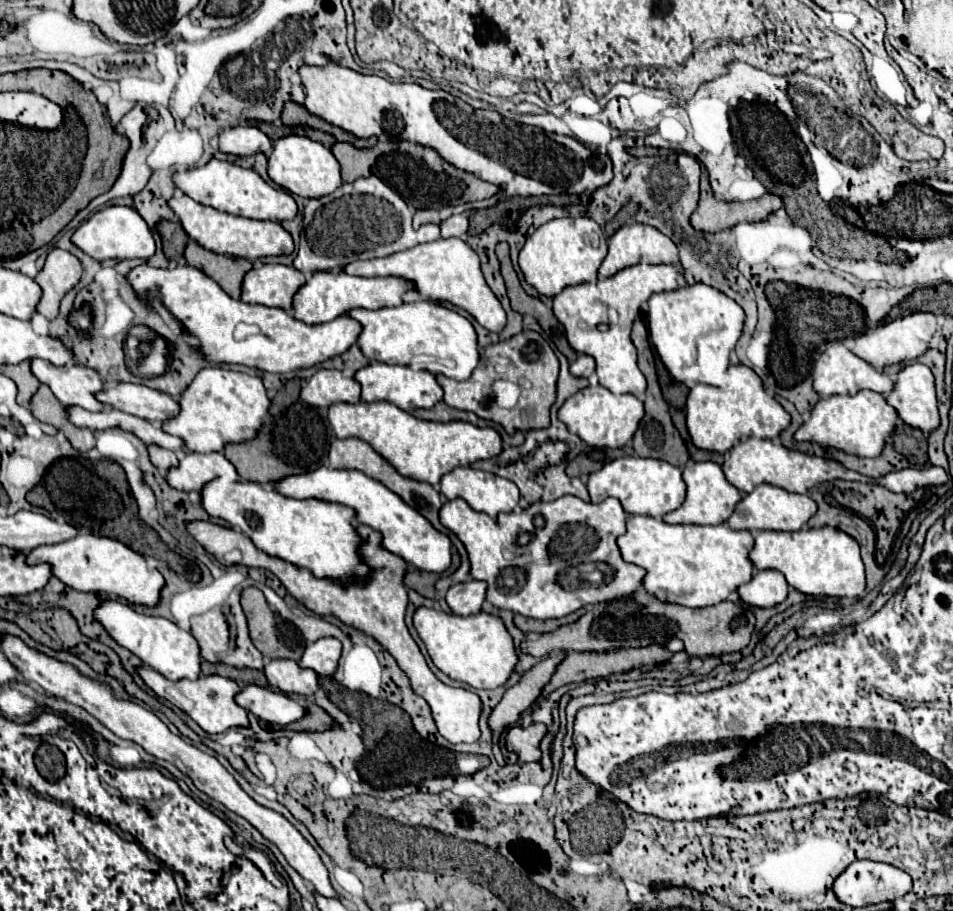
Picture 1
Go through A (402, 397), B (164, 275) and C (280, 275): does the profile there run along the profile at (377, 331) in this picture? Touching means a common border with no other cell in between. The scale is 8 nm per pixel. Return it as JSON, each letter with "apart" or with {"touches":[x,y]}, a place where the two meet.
{"A":{"touches":[403,365]},"B":{"touches":[359,323]},"C":"apart"}

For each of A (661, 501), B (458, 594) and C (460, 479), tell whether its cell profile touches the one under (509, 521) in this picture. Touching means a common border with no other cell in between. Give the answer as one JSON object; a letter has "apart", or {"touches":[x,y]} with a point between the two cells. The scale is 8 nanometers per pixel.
{"A":{"touches":[615,499]},"B":{"touches":[486,587]},"C":{"touches":[480,511]}}

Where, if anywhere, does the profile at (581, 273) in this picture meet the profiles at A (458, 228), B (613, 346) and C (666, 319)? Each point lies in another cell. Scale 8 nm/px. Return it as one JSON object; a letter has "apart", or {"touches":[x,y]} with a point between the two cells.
{"A":"apart","B":{"touches":[573,285]},"C":"apart"}

